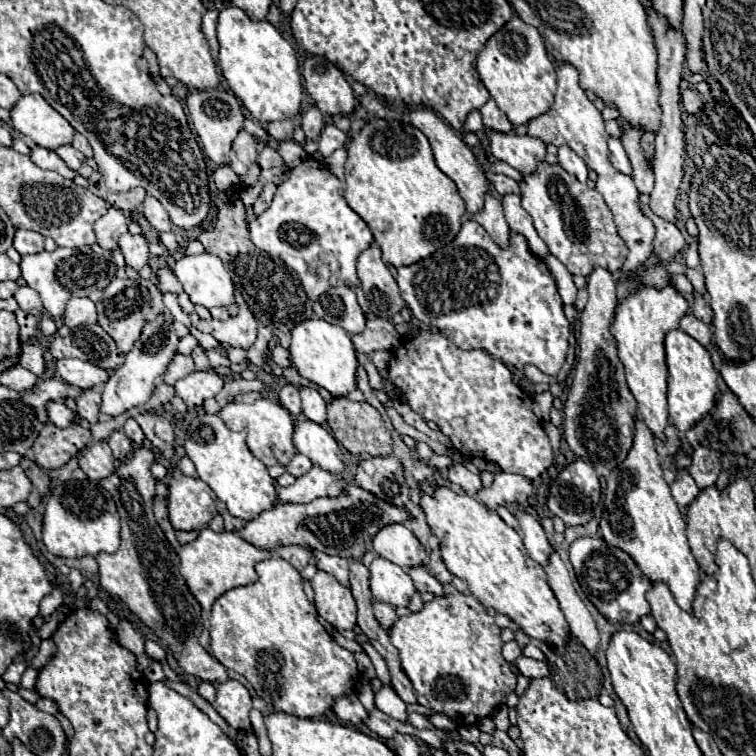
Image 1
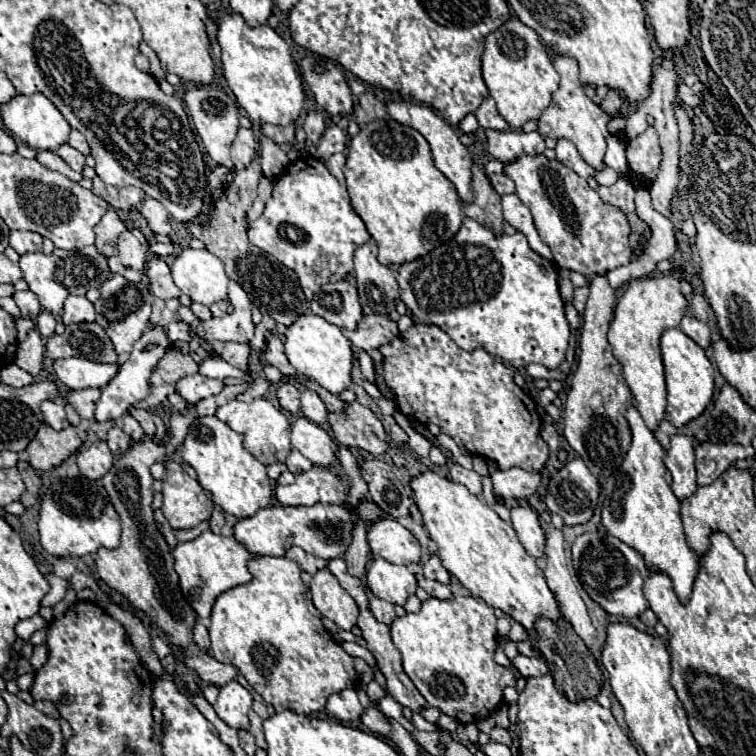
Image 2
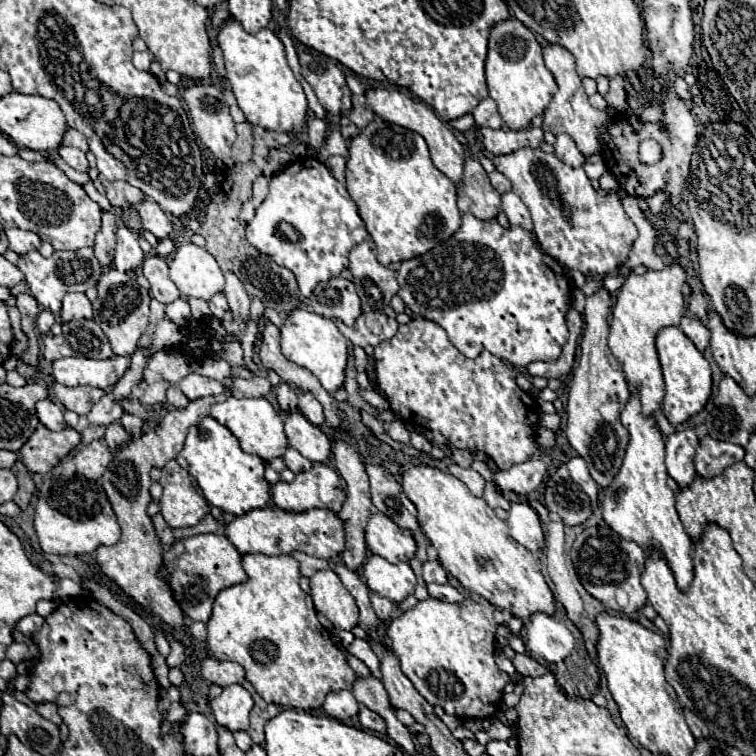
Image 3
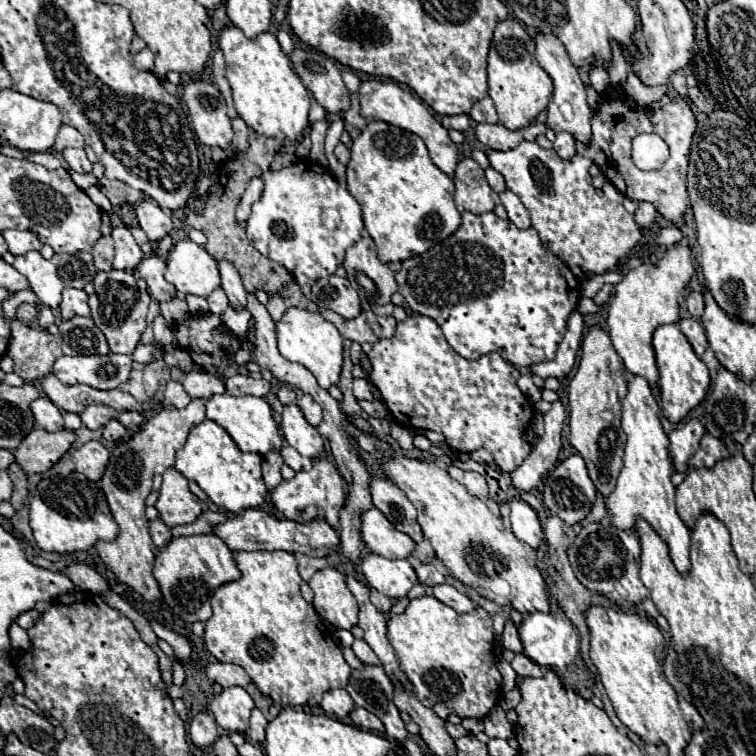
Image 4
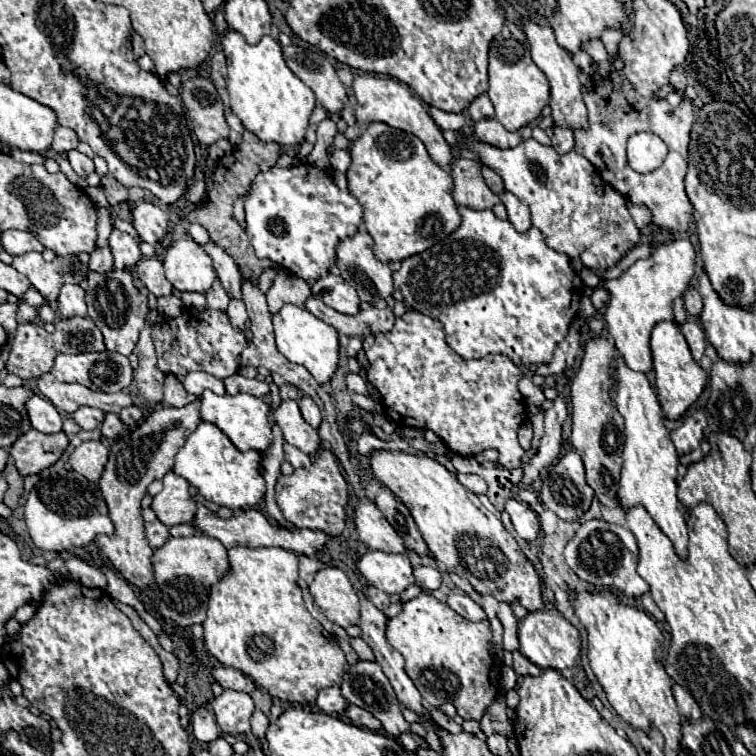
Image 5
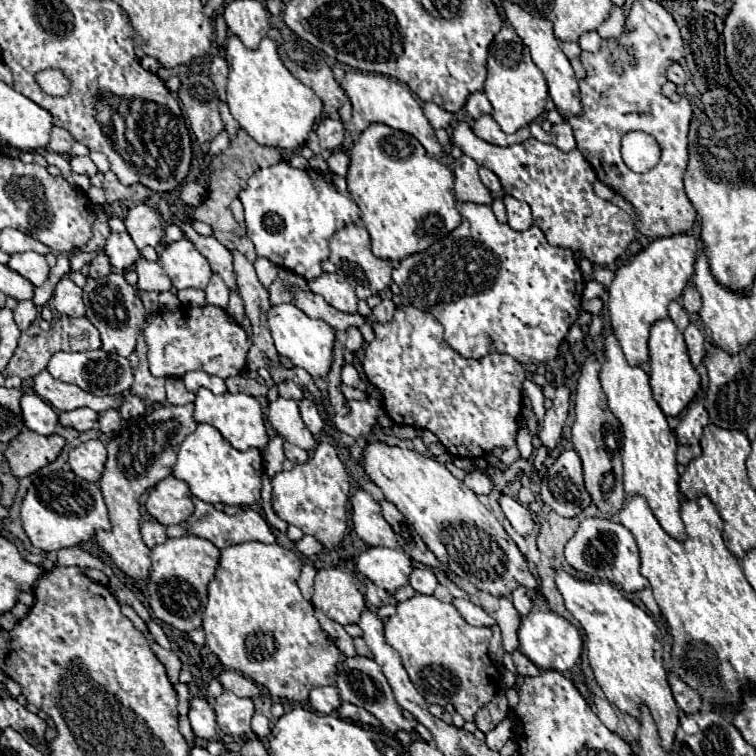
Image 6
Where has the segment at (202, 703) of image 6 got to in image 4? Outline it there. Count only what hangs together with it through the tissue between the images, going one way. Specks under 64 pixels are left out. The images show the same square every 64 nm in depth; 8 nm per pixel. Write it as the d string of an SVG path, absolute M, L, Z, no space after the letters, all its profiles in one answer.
M200 712L200 714L196 714L196 716L192 718L188 732L190 732L192 742L194 742L196 746L200 746L200 748L210 746L210 744L220 736L218 724L216 724L214 716L212 716L212 714L206 714L206 712Z

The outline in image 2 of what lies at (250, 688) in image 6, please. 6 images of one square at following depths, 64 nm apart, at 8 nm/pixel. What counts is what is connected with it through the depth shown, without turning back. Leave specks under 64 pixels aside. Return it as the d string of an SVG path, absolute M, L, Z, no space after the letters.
M242 382L242 384L236 384L236 386L226 386L220 394L200 400L198 404L190 406L186 412L174 412L170 416L168 424L166 424L166 428L168 428L166 440L156 442L156 440L148 438L144 442L142 440L134 442L126 452L120 454L118 460L114 460L114 466L102 478L102 486L106 488L106 492L110 496L110 502L114 504L114 508L120 516L122 542L114 550L100 548L94 556L100 578L110 588L124 594L132 602L132 606L146 612L166 632L166 636L172 644L182 646L188 668L196 670L202 680L206 680L206 682L210 682L218 688L222 688L224 684L236 680L240 676L240 670L234 664L220 664L210 654L200 652L198 646L192 640L192 628L194 628L198 618L192 612L192 608L188 608L188 602L180 594L178 576L174 572L174 560L172 560L170 548L168 548L166 540L162 538L162 534L158 532L156 522L152 518L152 496L154 496L152 482L154 482L154 478L150 476L150 466L154 462L164 462L168 456L172 456L178 450L178 446L182 446L184 436L188 432L188 426L196 418L215 415L219 406L226 404L234 396L238 396L246 386L248 386L248 382Z

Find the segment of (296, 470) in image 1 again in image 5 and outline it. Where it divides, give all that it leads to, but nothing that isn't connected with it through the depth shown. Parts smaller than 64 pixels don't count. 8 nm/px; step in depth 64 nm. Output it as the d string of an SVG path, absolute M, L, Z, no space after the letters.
M288 442L284 444L284 458L286 458L294 468L308 468L308 464L312 462L308 454L300 452L296 446L290 446Z

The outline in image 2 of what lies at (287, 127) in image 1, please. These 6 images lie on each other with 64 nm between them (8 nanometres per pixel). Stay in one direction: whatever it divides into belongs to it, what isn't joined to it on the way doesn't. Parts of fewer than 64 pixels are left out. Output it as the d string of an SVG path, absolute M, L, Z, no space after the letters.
M264 124L260 128L260 134L268 136L276 144L292 144L294 142L294 124L290 124L288 128L276 128L272 124Z

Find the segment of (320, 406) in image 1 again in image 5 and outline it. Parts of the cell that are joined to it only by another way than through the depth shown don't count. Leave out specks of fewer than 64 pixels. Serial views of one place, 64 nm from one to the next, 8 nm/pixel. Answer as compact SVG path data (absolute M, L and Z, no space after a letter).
M300 396L300 400L296 400L296 402L298 402L298 406L300 406L300 412L302 412L304 420L306 420L314 430L318 430L320 424L322 424L322 418L320 418L320 410L318 410L318 406L314 404L314 400L312 400L310 396Z

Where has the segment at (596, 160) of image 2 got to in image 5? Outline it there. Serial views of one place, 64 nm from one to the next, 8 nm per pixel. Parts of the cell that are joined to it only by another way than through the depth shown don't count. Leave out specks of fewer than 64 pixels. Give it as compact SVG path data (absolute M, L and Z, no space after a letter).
M520 18L520 28L526 34L530 46L532 46L532 60L536 62L536 66L546 74L548 82L550 82L550 108L552 108L552 118L556 120L558 126L566 126L566 128L586 128L588 122L588 114L586 114L586 106L582 100L582 84L578 80L576 74L576 64L572 62L570 54L560 48L560 44L556 44L554 40L554 32L550 26L540 26L534 24L530 18Z

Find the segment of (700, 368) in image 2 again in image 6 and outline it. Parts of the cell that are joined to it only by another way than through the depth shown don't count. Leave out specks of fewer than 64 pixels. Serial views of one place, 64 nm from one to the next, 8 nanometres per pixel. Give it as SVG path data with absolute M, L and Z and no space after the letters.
M670 318L658 320L650 328L648 348L650 348L650 390L652 390L652 396L666 416L678 416L688 406L688 402L696 396L696 392L700 388L700 378L698 378L696 368L690 364L684 336Z

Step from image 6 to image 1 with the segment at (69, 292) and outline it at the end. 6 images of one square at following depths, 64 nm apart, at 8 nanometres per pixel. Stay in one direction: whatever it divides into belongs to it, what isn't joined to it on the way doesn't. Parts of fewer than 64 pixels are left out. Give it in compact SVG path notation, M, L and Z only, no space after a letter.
M70 298L64 312L64 324L68 328L94 324L96 322L96 306L90 298Z

